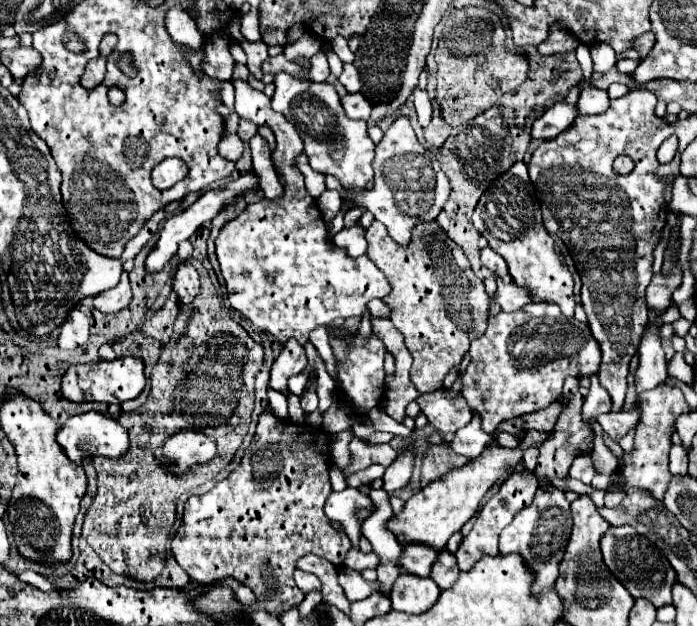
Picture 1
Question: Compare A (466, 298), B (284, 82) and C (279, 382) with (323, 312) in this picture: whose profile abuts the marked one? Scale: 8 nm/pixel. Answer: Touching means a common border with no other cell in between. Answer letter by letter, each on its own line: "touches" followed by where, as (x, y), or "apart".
A: touches (381, 272)
B: touches (289, 122)
C: touches (295, 340)

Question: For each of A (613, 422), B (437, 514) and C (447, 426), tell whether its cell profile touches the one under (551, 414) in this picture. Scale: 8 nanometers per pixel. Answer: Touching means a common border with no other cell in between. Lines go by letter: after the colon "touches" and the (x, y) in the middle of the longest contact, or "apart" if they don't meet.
A: apart
B: touches (535, 430)
C: apart

